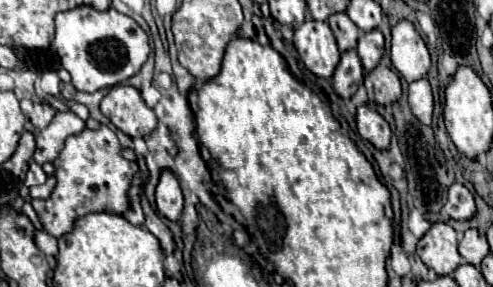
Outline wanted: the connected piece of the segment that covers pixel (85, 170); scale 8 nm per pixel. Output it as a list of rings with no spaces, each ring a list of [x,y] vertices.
[[[102,125],[100,129],[84,129],[82,133],[68,137],[62,153],[54,161],[56,167],[56,187],[52,195],[46,201],[34,199],[32,205],[44,225],[44,231],[62,237],[70,231],[74,231],[74,225],[78,217],[84,217],[86,213],[106,211],[106,213],[118,213],[124,215],[130,207],[130,181],[134,179],[134,173],[138,173],[136,161],[126,161],[120,155],[120,143],[112,129]]]

